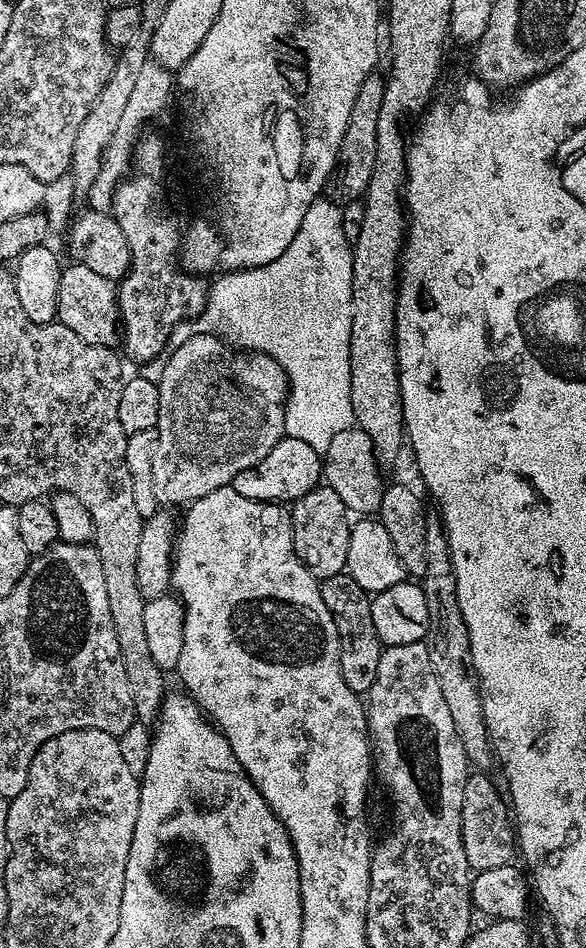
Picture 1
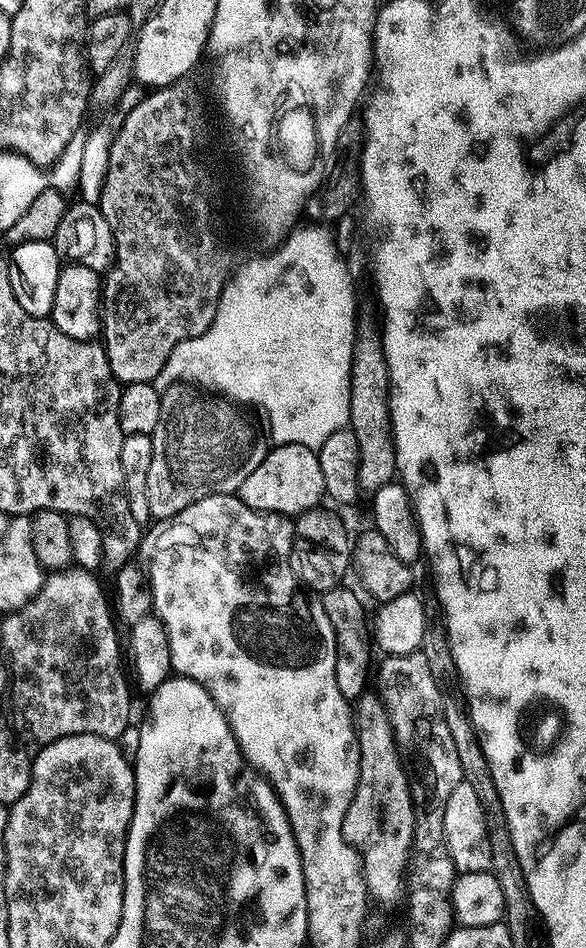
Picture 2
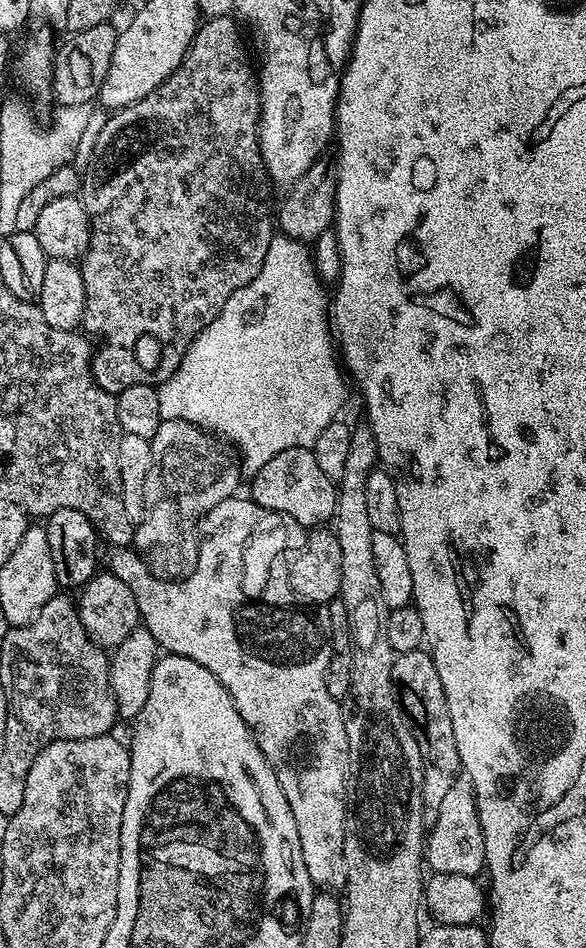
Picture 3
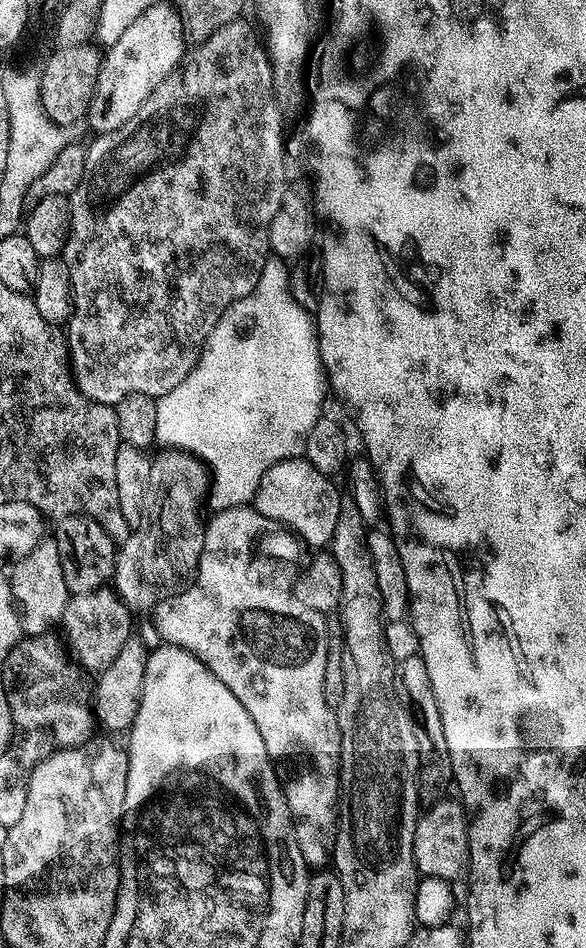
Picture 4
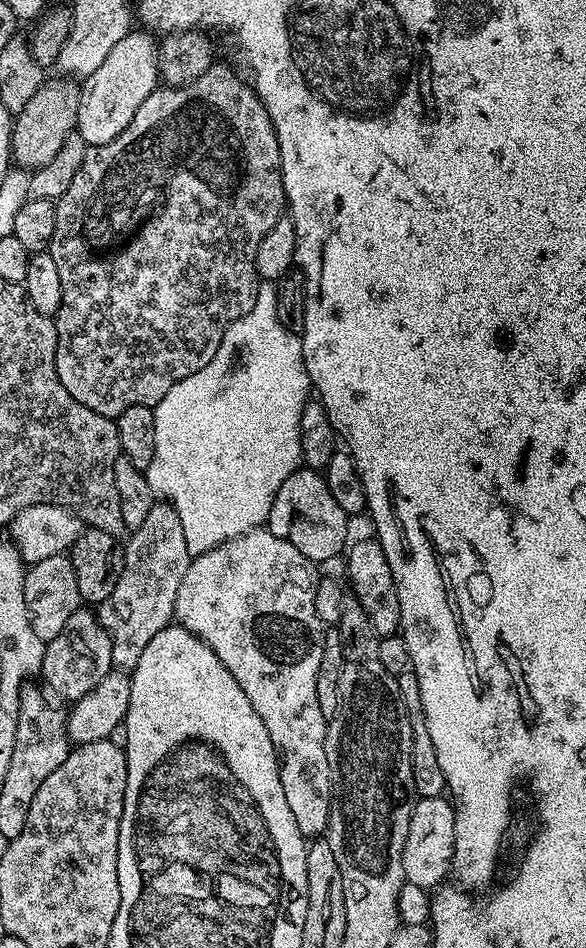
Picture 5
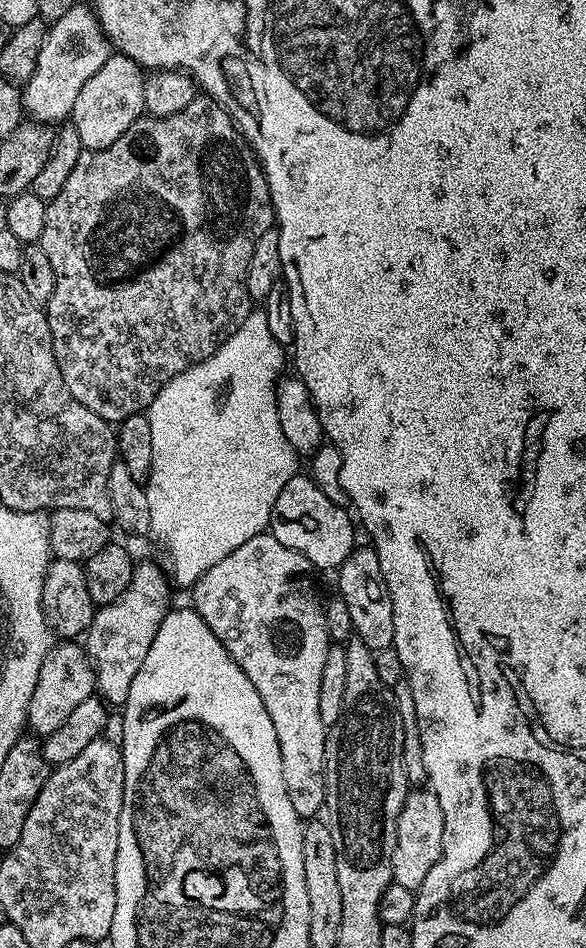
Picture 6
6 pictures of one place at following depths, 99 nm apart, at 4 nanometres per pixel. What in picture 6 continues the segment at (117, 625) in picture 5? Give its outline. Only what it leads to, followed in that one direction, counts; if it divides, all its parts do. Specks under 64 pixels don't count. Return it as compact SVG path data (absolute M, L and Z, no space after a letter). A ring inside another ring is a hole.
M144 560L132 569L130 586L114 602L99 605L93 611L92 625L87 630L86 651L96 669L96 692L109 705L122 706L130 694L130 682L134 674L142 670L146 654L150 651L150 642L158 634L162 618L170 611L168 604L170 580L159 563L151 564Z

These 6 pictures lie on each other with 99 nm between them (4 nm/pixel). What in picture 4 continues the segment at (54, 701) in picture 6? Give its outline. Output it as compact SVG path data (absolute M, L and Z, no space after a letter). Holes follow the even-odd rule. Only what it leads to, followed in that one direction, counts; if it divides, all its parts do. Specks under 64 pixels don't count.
M108 586L90 594L72 596L66 602L66 610L60 616L64 636L68 639L67 647L70 652L72 647L72 652L76 655L75 663L85 673L93 672L93 674L104 672L106 666L110 666L110 662L118 658L118 650L122 650L122 646L133 633L132 620L134 620L133 613L129 612L124 601Z

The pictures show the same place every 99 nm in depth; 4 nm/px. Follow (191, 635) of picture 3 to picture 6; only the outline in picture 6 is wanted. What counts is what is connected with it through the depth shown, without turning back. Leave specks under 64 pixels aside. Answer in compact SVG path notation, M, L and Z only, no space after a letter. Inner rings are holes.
M261 534L242 542L234 554L226 554L218 566L210 566L202 578L190 589L191 607L214 630L218 642L226 646L230 658L238 662L242 674L254 682L270 722L274 722L274 734L278 734L278 746L282 754L282 778L286 778L286 790L290 794L290 803L301 818L312 818L316 811L324 808L324 745L326 727L318 710L319 687L322 672L330 645L328 627L324 617L322 600L308 589L308 580L304 576L313 575L312 563L298 550L282 546L278 538L271 534Z

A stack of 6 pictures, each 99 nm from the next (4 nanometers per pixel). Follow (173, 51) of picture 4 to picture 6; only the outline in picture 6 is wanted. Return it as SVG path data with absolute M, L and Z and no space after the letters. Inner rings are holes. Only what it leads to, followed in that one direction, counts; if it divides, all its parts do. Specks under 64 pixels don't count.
M109 54L106 62L102 62L98 74L94 74L94 78L90 78L90 82L86 82L82 90L78 90L78 99L72 107L70 122L74 130L78 130L78 138L82 138L84 149L93 152L118 142L118 138L122 138L122 134L130 130L132 123L145 115L145 77L145 69L130 57Z

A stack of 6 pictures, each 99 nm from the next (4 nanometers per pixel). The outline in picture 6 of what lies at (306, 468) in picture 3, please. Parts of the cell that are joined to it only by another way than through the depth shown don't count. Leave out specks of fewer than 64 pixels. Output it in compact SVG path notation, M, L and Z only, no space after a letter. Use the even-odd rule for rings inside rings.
M297 474L282 486L282 494L278 494L278 502L274 502L270 534L282 542L282 546L290 546L290 550L298 550L312 563L313 569L339 569L342 562L357 547L356 532L352 529L353 517L344 513L339 504L330 502L326 494L322 494L320 485L314 483L311 475Z

